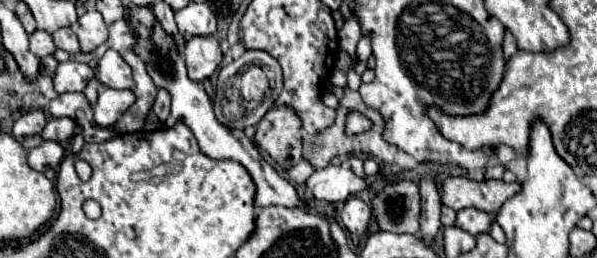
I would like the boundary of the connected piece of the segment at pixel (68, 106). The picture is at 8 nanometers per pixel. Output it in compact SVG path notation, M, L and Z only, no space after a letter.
M78 92L60 94L58 98L54 98L50 102L48 112L54 118L62 118L62 116L74 118L76 124L82 126L82 128L88 126L88 124L92 124L92 106L88 104L86 96L84 94L78 94Z

